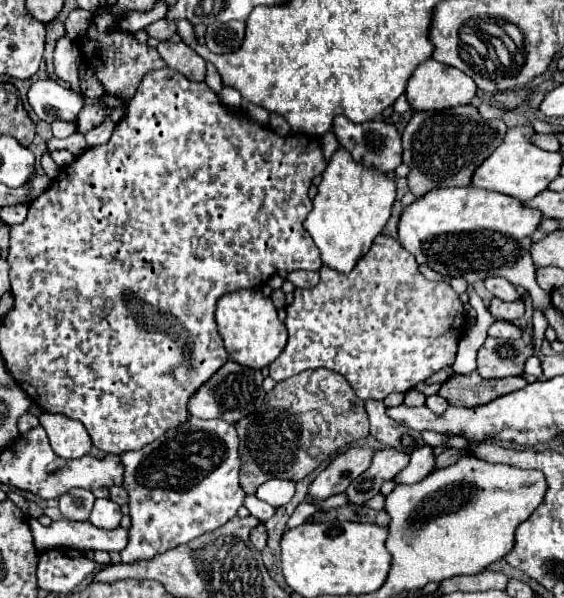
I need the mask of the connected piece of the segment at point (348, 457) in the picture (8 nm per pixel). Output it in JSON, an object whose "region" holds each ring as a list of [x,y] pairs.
{"region":[[[351,447],[345,453],[337,455],[327,469],[319,473],[319,477],[309,487],[309,497],[325,499],[347,489],[347,483],[357,479],[369,465],[375,449],[371,447]]]}

